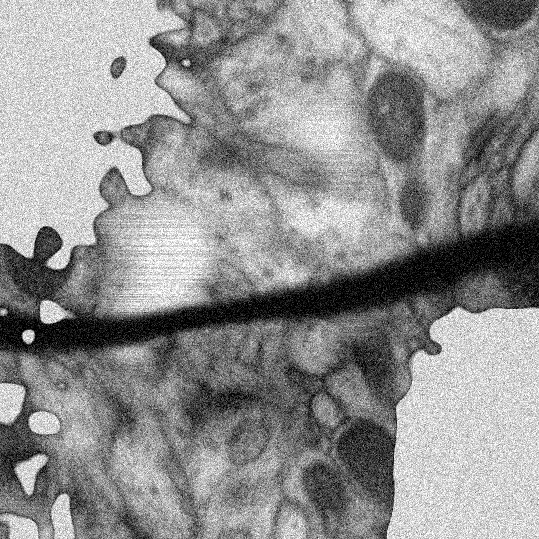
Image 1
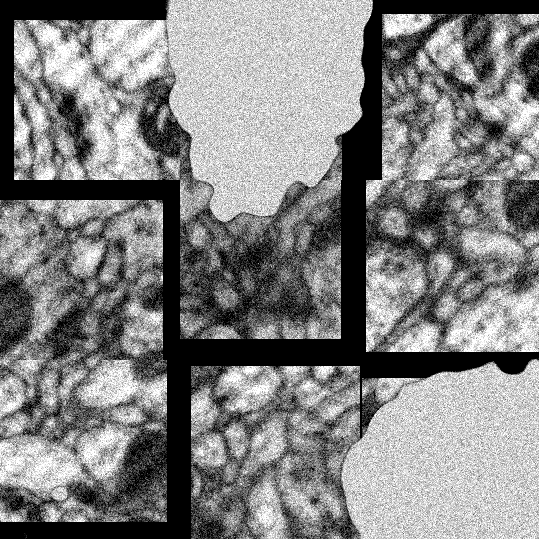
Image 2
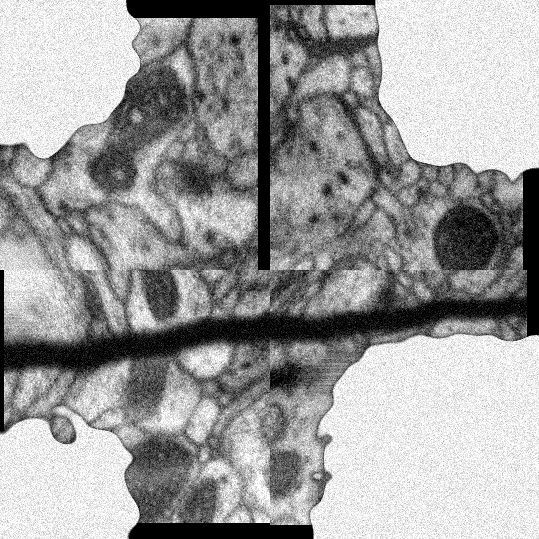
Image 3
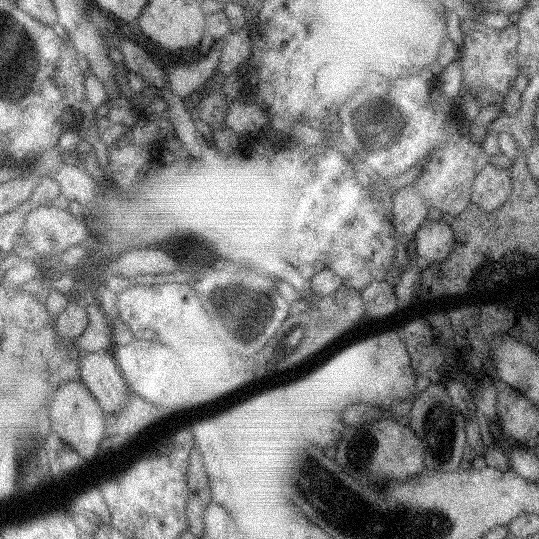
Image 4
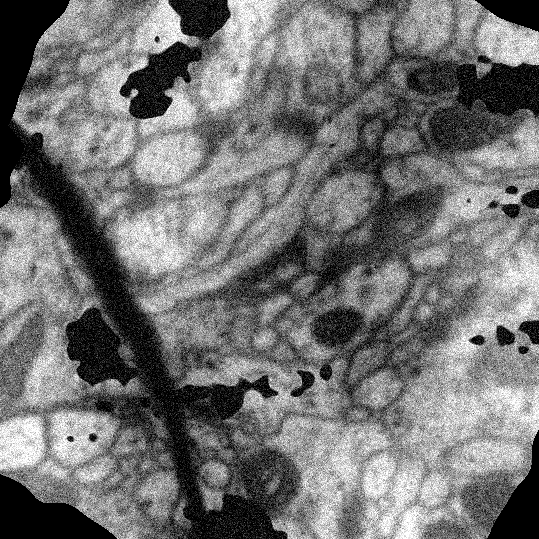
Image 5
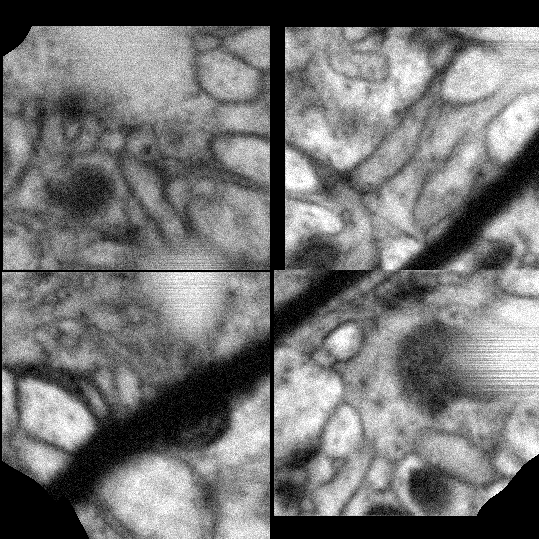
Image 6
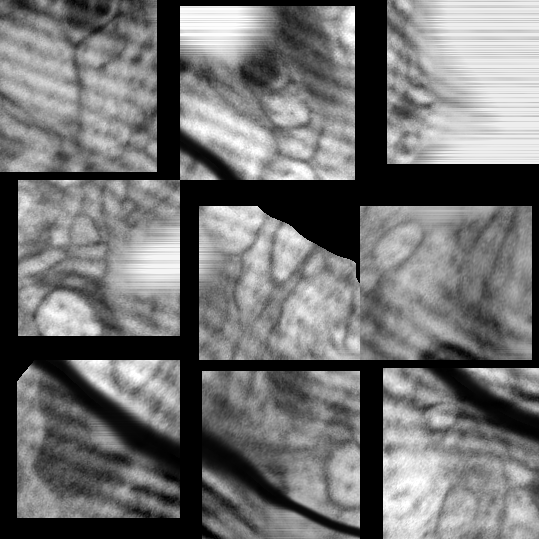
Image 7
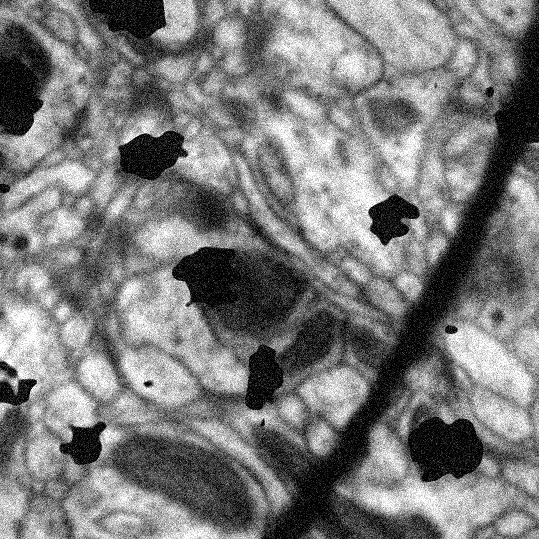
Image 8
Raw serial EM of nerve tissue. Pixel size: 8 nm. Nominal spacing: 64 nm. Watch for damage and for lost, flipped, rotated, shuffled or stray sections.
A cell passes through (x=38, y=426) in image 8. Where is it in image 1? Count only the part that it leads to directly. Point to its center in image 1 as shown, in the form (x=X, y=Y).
(x=67, y=416)

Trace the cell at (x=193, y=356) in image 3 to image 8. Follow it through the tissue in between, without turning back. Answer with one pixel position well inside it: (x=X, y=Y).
(x=345, y=397)

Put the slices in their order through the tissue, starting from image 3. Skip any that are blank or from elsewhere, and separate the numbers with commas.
3, 1, 5, 2, 6, 7, 4, 8

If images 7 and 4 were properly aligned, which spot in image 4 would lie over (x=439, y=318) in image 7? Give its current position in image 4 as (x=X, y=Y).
(x=414, y=160)

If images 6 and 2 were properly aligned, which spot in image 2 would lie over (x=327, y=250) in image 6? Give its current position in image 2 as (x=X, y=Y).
(x=294, y=308)

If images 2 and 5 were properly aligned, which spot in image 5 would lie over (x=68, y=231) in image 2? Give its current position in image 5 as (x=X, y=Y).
(x=376, y=423)

